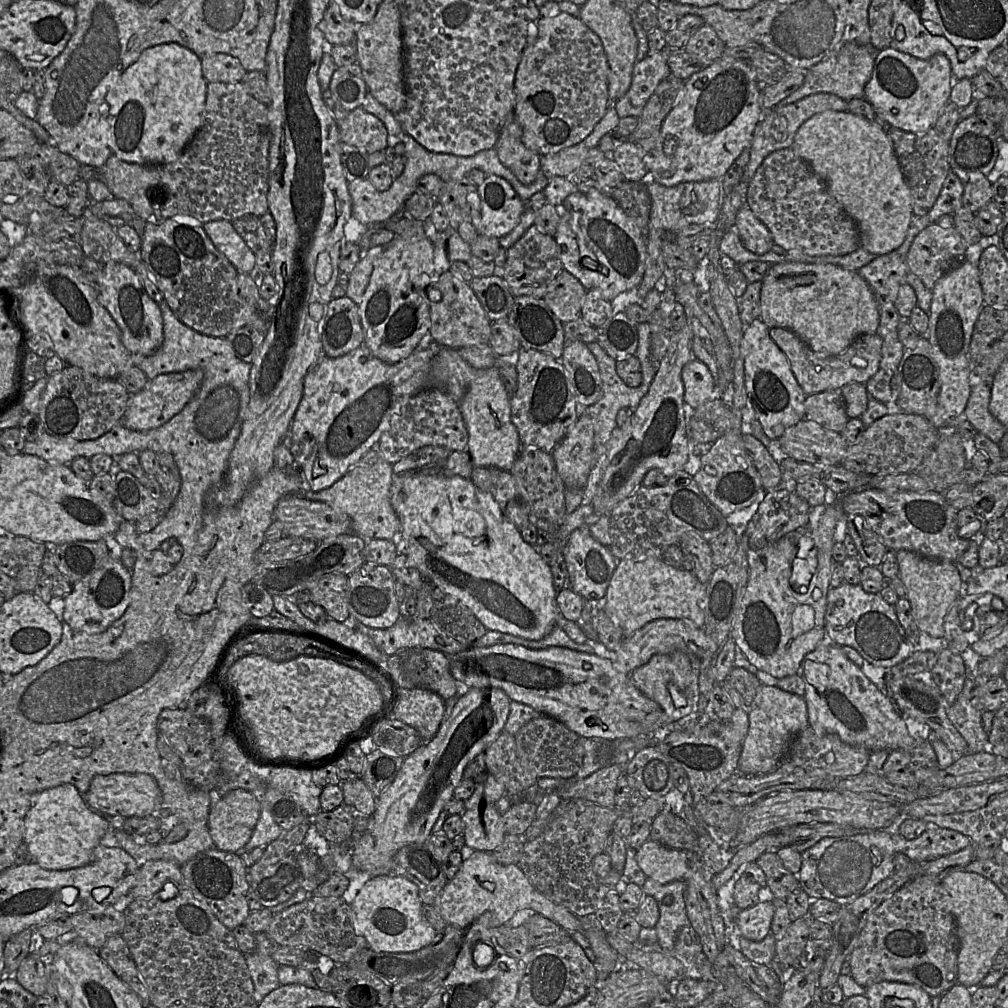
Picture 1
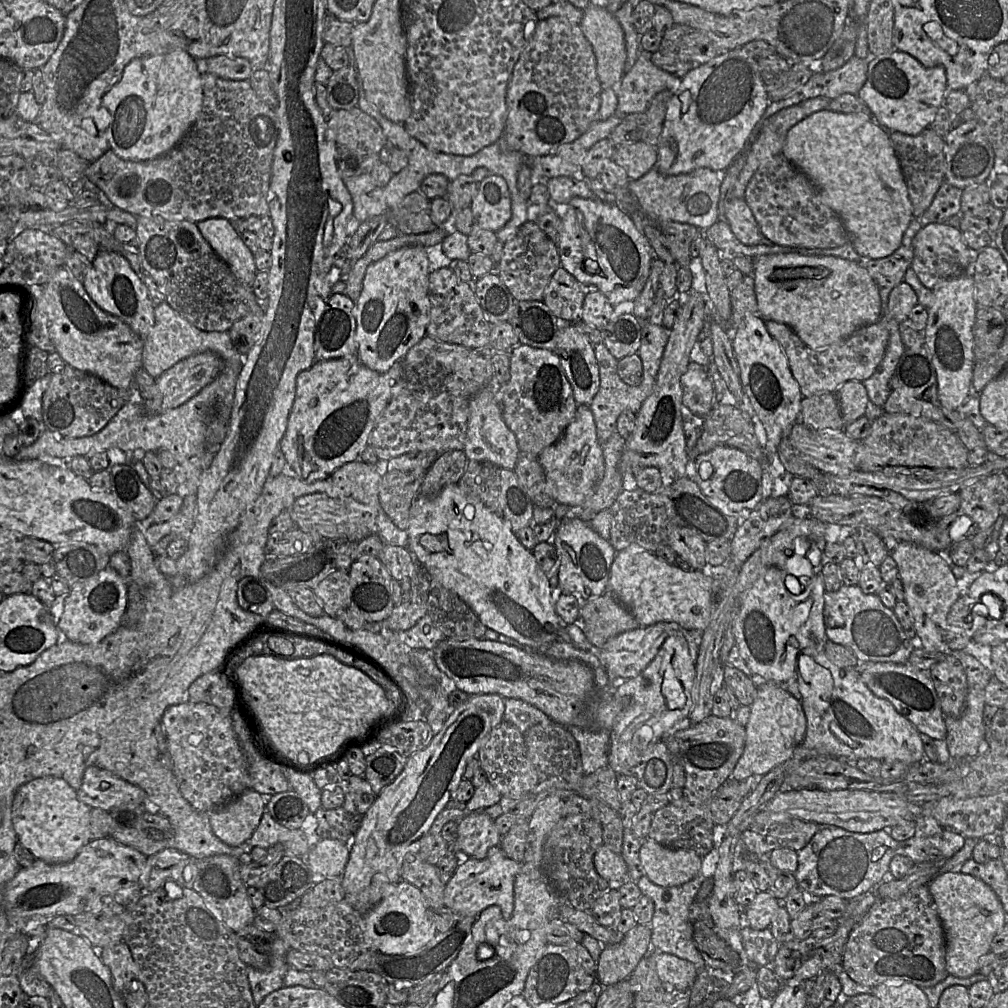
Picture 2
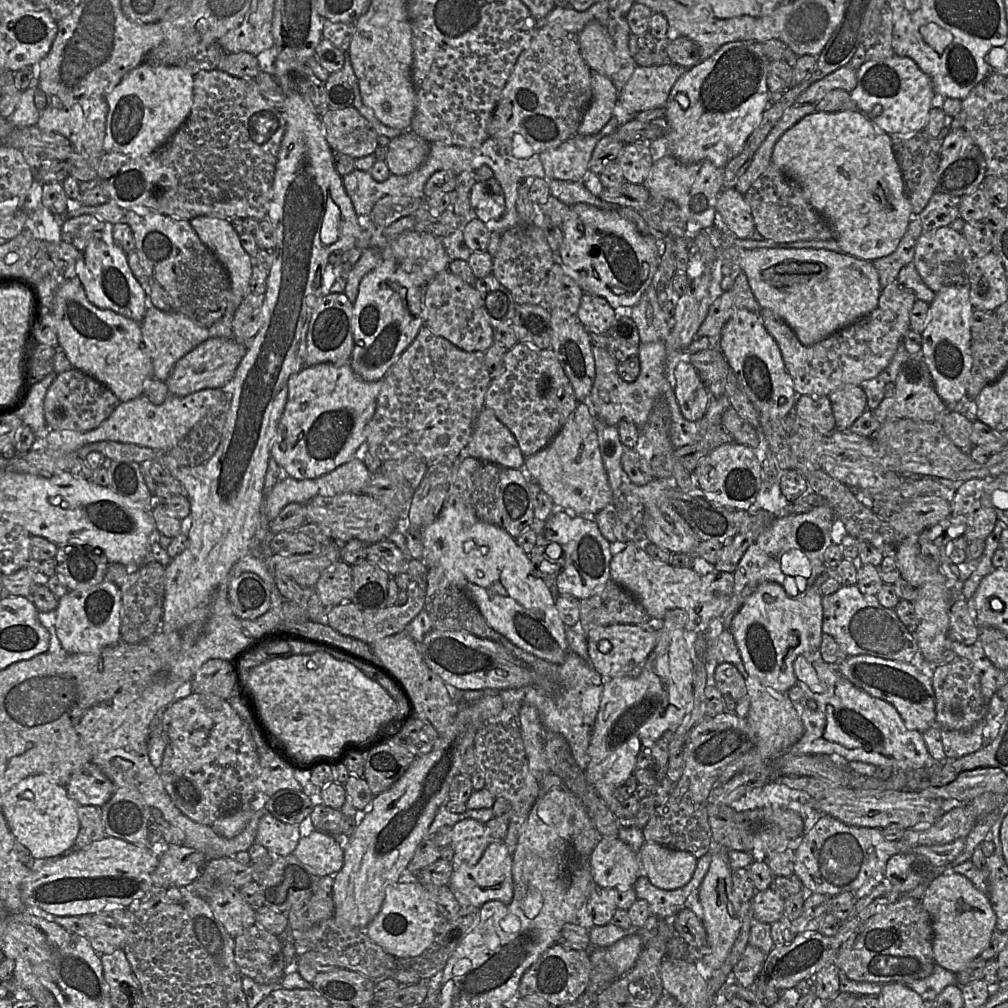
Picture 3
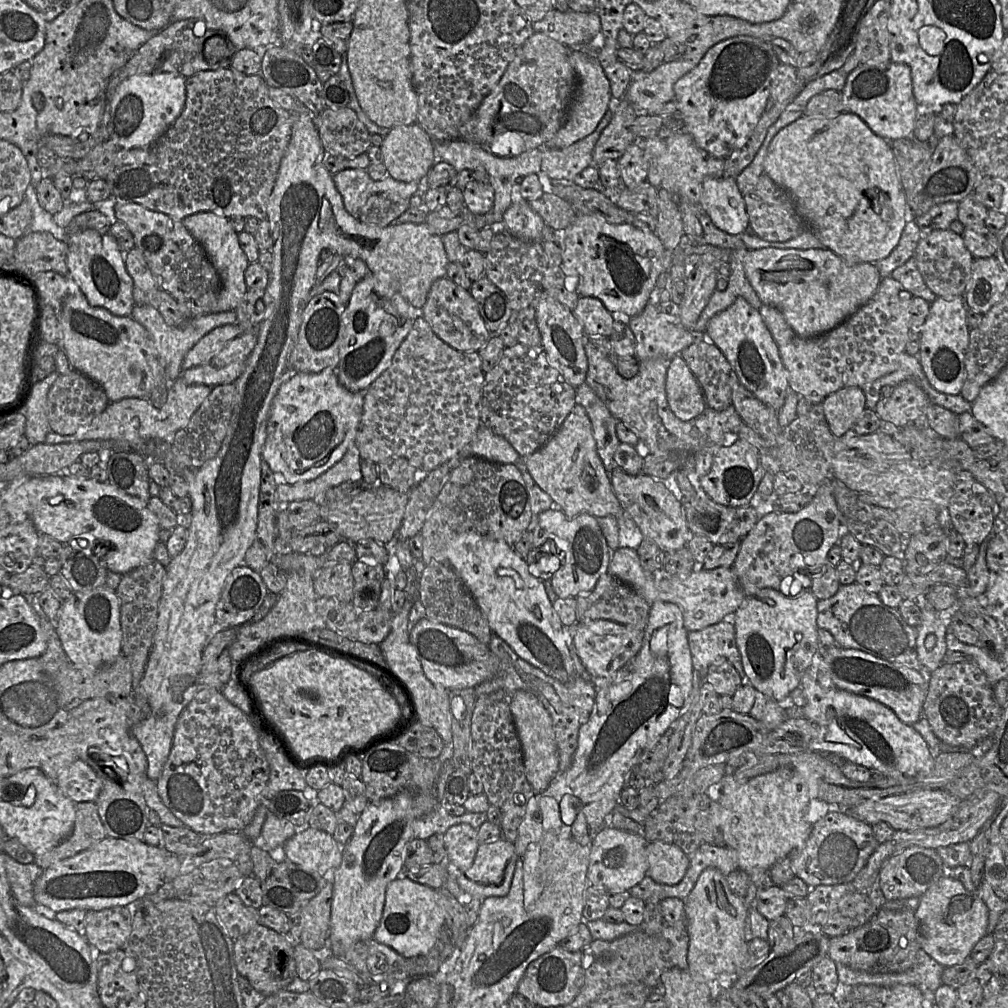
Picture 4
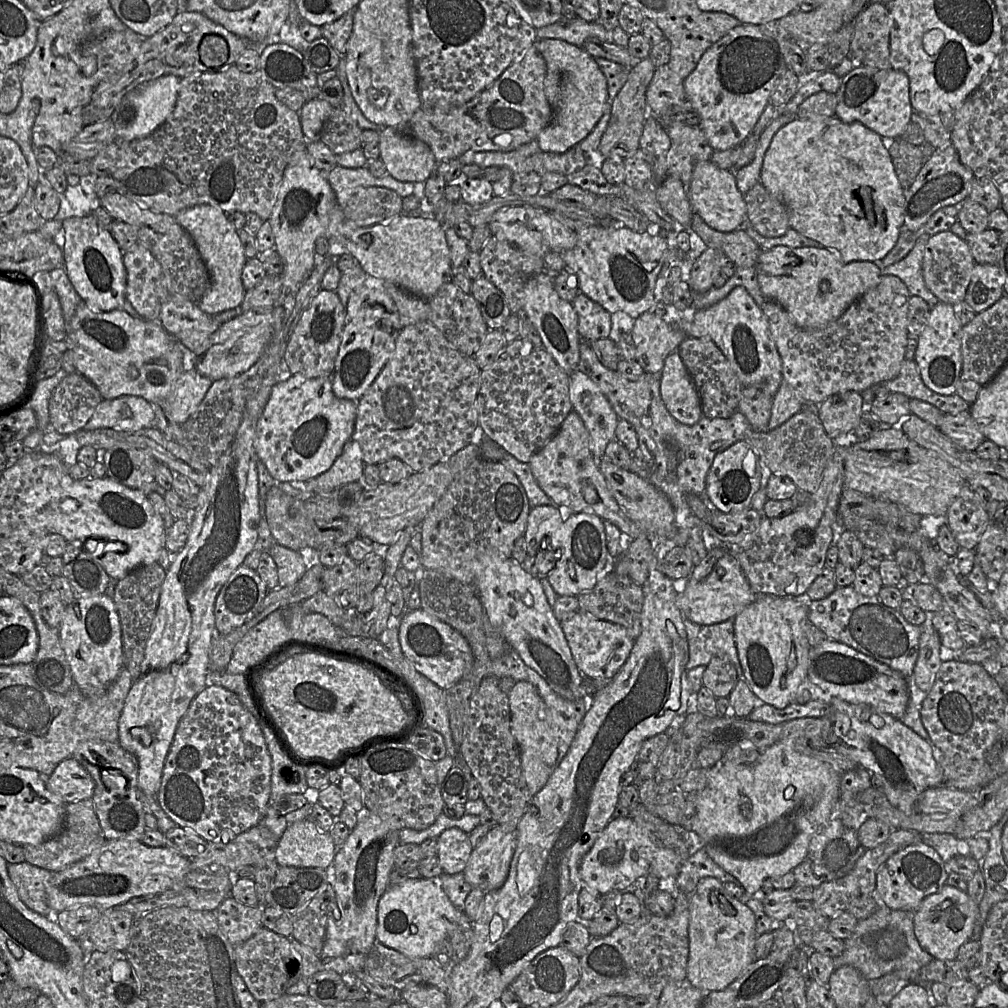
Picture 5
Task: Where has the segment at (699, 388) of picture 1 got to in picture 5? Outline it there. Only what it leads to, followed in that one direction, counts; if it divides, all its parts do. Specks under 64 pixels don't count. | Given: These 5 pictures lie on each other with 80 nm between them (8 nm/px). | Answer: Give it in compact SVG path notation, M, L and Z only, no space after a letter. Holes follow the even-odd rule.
M678 349L665 359L660 379L661 398L669 413L682 424L696 424L702 417L700 398Z

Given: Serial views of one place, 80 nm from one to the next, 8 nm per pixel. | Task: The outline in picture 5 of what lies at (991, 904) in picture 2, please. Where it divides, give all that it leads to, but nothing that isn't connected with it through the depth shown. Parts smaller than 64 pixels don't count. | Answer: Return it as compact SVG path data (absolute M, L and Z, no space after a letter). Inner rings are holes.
M949 884L923 899L915 911L914 932L921 947L935 959L955 960L959 948L969 941L979 905L966 892Z

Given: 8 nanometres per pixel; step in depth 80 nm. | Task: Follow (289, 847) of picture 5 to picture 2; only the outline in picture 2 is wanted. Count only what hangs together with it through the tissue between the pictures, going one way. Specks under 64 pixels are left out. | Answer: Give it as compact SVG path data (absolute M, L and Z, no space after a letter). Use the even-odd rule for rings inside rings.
M321 839L307 853L306 863L319 880L326 877L342 877L349 855L350 850L340 840Z

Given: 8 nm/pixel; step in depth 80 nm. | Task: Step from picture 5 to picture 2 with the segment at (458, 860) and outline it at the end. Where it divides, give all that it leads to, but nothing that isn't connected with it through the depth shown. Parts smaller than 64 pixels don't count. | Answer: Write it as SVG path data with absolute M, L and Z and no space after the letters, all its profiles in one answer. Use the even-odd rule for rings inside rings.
M483 810L474 811L458 821L456 842L470 858L483 859L491 847L499 846L502 836L494 819Z

